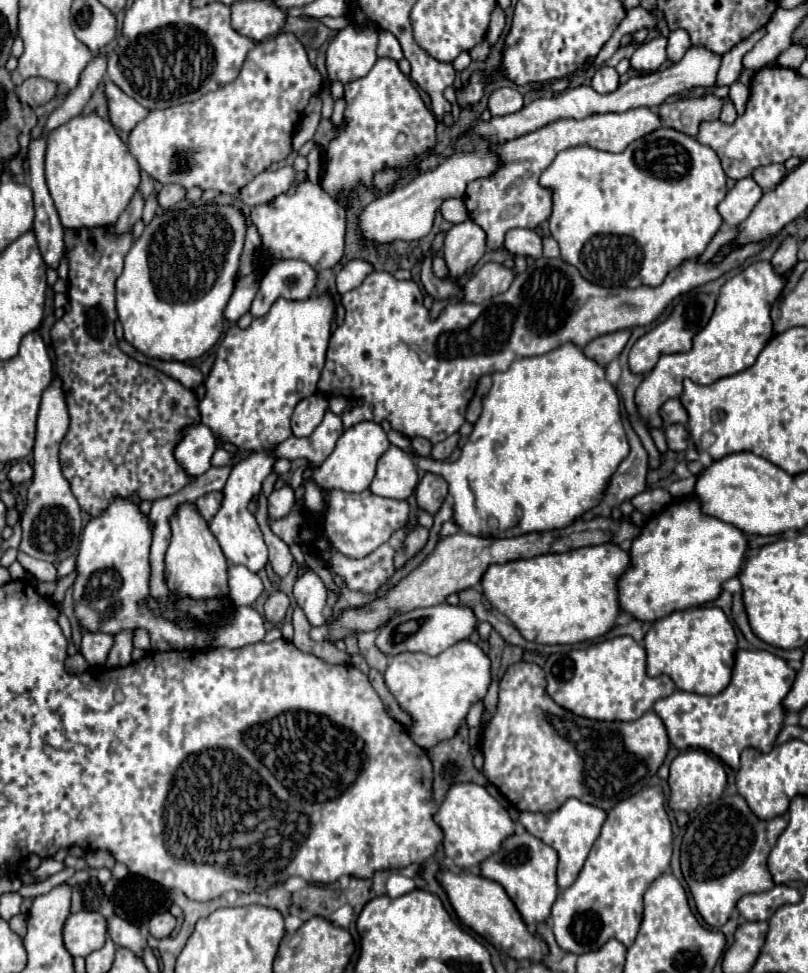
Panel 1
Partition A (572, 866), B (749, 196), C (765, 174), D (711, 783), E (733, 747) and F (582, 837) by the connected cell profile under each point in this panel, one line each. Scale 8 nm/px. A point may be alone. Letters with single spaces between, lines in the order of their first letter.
A F
B
C
D
E

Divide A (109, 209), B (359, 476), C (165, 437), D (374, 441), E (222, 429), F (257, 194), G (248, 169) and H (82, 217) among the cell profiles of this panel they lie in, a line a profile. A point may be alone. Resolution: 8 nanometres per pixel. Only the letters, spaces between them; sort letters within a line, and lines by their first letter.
A H
B D
C
E
F
G

